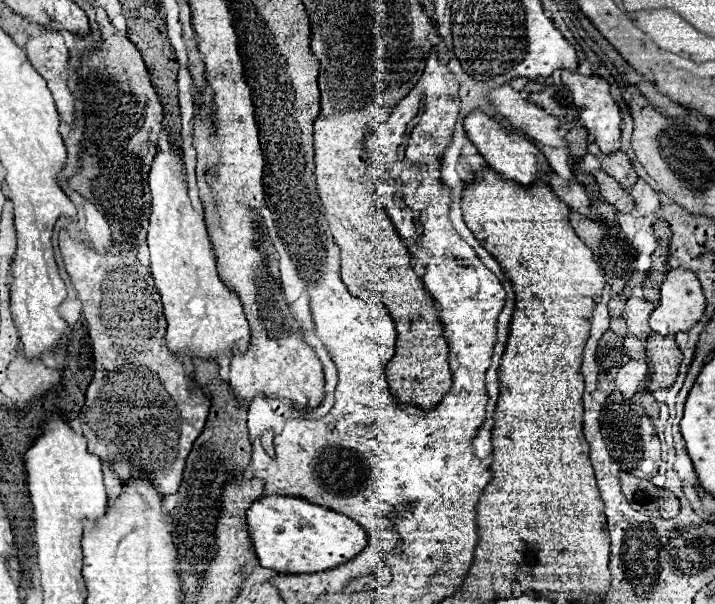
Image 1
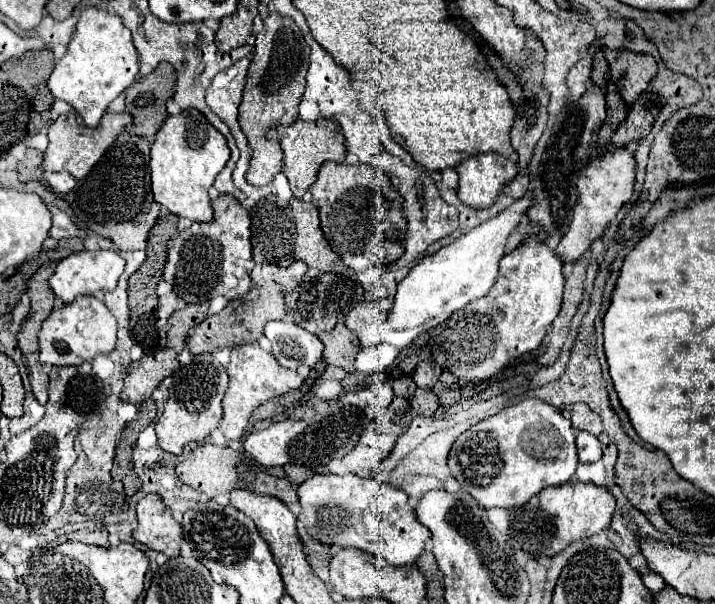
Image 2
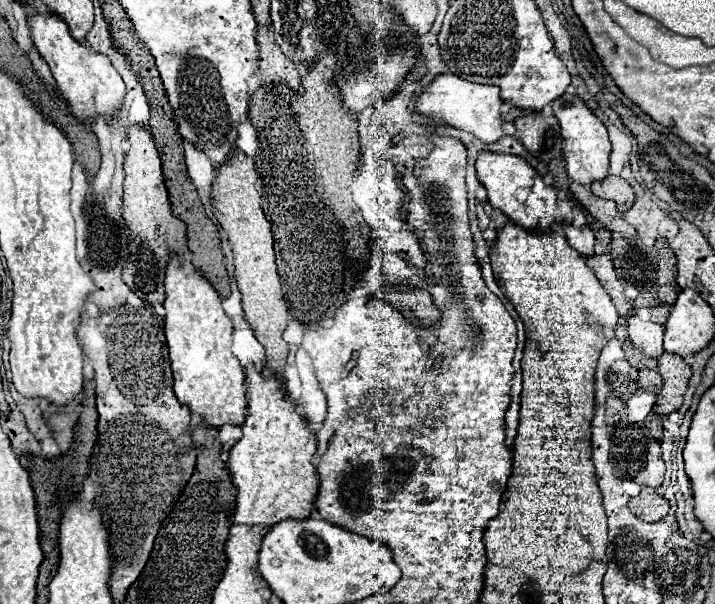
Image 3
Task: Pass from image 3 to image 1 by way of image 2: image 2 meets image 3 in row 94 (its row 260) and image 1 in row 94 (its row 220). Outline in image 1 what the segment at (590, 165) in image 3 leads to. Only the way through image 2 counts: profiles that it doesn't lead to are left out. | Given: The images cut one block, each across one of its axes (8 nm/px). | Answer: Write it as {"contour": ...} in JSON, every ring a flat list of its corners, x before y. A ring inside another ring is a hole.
{"contour":[[564,70,562,72,562,84,568,86,568,90,572,92,574,104,580,112,580,122,582,126,588,130,588,134,592,136,592,140,598,144,600,152,612,152,614,150,614,142,620,138,620,110,610,94,610,86,606,80,598,78,598,76,582,76,582,74,574,74]]}

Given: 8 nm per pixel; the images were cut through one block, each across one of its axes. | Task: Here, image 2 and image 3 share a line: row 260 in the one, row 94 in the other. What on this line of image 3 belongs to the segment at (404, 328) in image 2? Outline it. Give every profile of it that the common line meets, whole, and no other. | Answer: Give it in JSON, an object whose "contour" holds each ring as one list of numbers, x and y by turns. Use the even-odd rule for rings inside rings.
{"contour":[[446,72,446,74,438,74,428,86,424,86,422,94,416,100,414,110,436,126,452,126,452,128,474,134,478,140,482,140,486,144,492,144,504,136,504,132,502,132,504,122,500,120,500,106,502,106,502,100,500,100,498,86,466,82,466,80]]}

